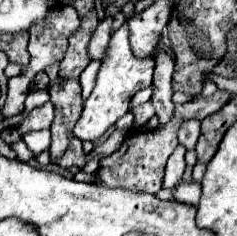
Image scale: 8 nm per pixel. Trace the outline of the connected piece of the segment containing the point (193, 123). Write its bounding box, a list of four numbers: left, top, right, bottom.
[178,120,200,150]

